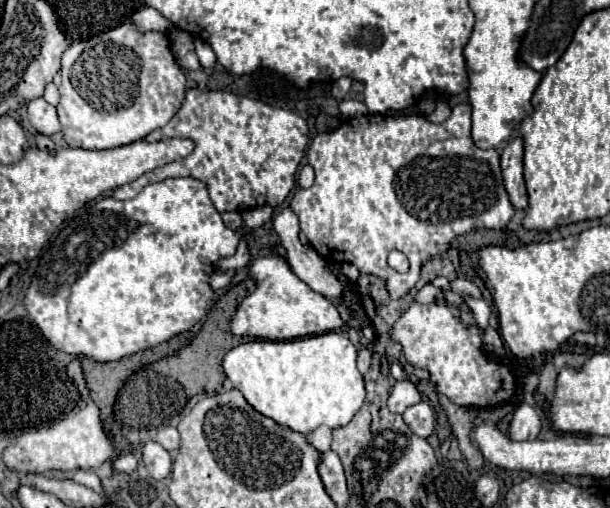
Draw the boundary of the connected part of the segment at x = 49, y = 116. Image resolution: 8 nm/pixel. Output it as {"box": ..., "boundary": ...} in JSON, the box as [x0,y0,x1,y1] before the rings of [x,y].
{"box":[28,97,60,135],"boundary":[[[42,97],[28,101],[28,119],[32,127],[42,135],[54,135],[60,131],[56,107],[46,103]]]}

